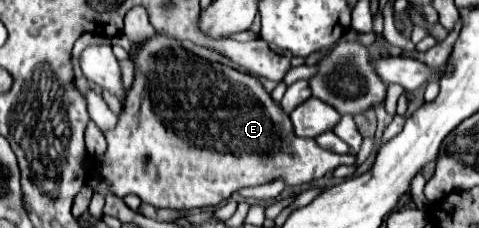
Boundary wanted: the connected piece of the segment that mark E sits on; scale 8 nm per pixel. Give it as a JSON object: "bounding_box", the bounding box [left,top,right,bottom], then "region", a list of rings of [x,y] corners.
{"bounding_box":[98,35,356,211],"region":[[[156,35],[154,39],[150,39],[148,43],[144,43],[136,53],[130,51],[130,55],[132,55],[132,59],[136,63],[136,79],[134,79],[132,89],[126,95],[124,111],[118,117],[118,125],[106,133],[108,151],[98,161],[100,175],[106,177],[112,193],[118,195],[118,197],[124,197],[128,193],[134,193],[144,203],[150,203],[154,207],[170,207],[170,209],[186,209],[188,211],[188,209],[196,209],[196,207],[214,207],[214,205],[220,205],[234,191],[238,191],[242,187],[262,185],[262,183],[274,181],[278,177],[286,179],[288,185],[298,187],[298,185],[306,185],[306,183],[312,183],[312,181],[324,177],[328,171],[334,171],[338,165],[356,165],[356,155],[354,153],[338,155],[338,153],[332,153],[332,151],[322,149],[314,139],[300,139],[300,137],[296,137],[294,131],[292,131],[290,117],[286,113],[282,113],[282,109],[272,101],[272,97],[268,95],[268,91],[262,87],[262,83],[258,79],[254,79],[252,75],[248,75],[248,73],[242,73],[242,71],[224,67],[220,63],[210,63],[206,59],[200,59],[200,57],[192,55],[190,51],[186,51],[178,41],[174,41],[170,37],[160,37],[160,35]]]}

